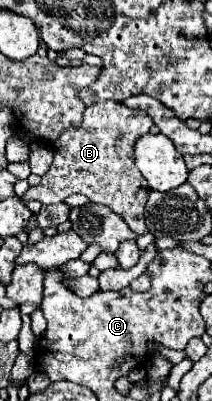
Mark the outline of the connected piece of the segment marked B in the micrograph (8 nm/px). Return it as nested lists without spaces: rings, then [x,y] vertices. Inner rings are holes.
[[[101,100],[87,106],[81,128],[61,134],[61,138],[55,142],[55,160],[49,172],[41,178],[41,184],[29,188],[21,200],[25,204],[31,200],[39,200],[41,204],[57,204],[71,194],[85,194],[91,202],[107,206],[119,214],[137,234],[145,234],[147,226],[143,212],[149,186],[133,164],[133,142],[137,136],[147,134],[151,124],[153,120],[149,114],[129,110],[121,102]]]

